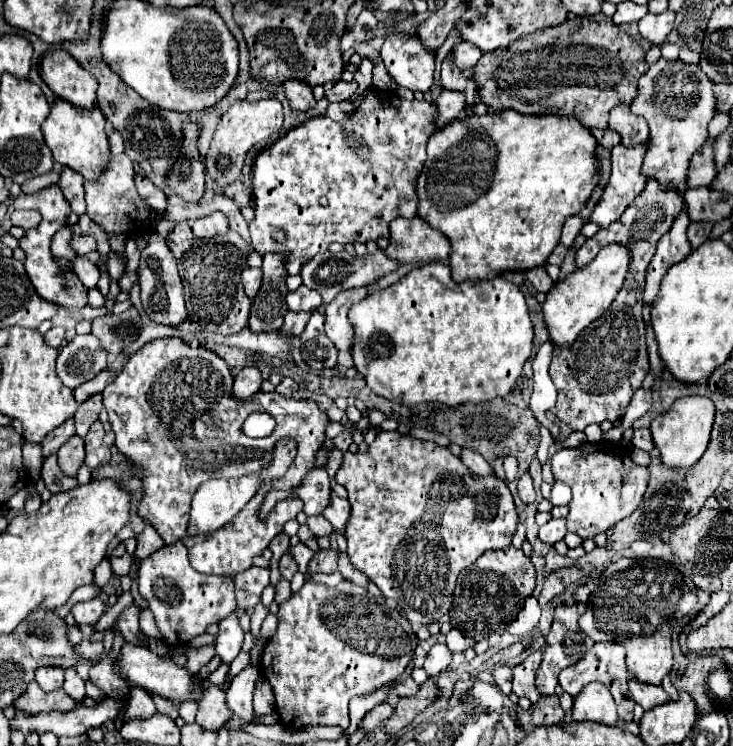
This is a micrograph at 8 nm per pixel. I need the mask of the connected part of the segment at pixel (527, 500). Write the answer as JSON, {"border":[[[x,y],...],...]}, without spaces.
{"border":[[[525,473],[523,477],[519,477],[517,491],[519,491],[519,497],[521,497],[521,501],[525,505],[535,503],[535,489],[533,489],[533,481],[531,481],[531,475],[529,473]]]}

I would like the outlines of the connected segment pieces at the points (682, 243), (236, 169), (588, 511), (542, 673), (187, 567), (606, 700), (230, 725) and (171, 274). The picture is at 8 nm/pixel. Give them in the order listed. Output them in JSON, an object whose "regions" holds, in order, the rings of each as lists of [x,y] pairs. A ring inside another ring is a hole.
{"regions":[[[[683,203],[683,209],[679,211],[679,215],[675,217],[669,233],[665,233],[659,243],[657,243],[657,251],[655,257],[647,269],[647,283],[645,283],[645,291],[643,291],[643,301],[645,303],[653,303],[653,299],[659,293],[659,283],[663,279],[663,275],[667,273],[667,269],[679,261],[683,261],[689,253],[691,253],[691,245],[687,239],[687,227],[689,227],[689,217],[687,217],[687,205]]],[[[261,99],[255,103],[249,103],[249,101],[233,103],[221,117],[217,131],[213,135],[211,147],[205,155],[207,173],[215,179],[219,187],[223,189],[229,187],[241,175],[241,167],[243,167],[245,155],[249,153],[249,149],[259,145],[261,141],[273,139],[279,133],[281,125],[283,125],[283,105],[277,99]]],[[[611,441],[583,443],[575,449],[561,449],[551,457],[551,467],[555,479],[573,489],[567,531],[577,533],[581,539],[605,533],[617,521],[629,517],[639,507],[649,481],[649,469],[637,465],[625,445]]],[[[571,603],[571,605],[559,605],[555,609],[555,619],[553,619],[553,625],[551,625],[551,631],[547,635],[547,645],[545,645],[545,651],[543,651],[543,663],[537,671],[537,679],[535,679],[535,685],[537,685],[537,691],[541,695],[555,695],[555,689],[557,689],[557,677],[559,677],[559,671],[573,665],[575,661],[581,661],[581,657],[587,653],[587,649],[591,649],[595,643],[591,637],[587,637],[581,629],[579,629],[579,623],[577,619],[585,613],[585,605],[583,603]]],[[[183,543],[167,545],[143,559],[139,573],[139,593],[147,599],[167,645],[185,645],[189,639],[205,633],[207,625],[219,623],[237,609],[233,581],[229,577],[209,577],[197,573],[187,559],[187,549]]],[[[599,681],[585,685],[585,689],[575,697],[573,719],[617,725],[617,707],[609,689]]],[[[245,667],[239,675],[229,681],[227,687],[227,705],[233,711],[233,717],[223,725],[227,729],[239,729],[241,725],[249,725],[253,715],[253,689],[259,679],[259,671],[255,667]]],[[[157,233],[151,235],[147,247],[141,251],[141,261],[139,261],[137,271],[139,271],[139,285],[141,285],[141,303],[143,303],[143,311],[147,313],[147,317],[161,325],[171,325],[171,327],[181,325],[187,319],[183,285],[181,285],[181,277],[177,273],[175,257],[167,247],[165,237],[161,237]]]]}

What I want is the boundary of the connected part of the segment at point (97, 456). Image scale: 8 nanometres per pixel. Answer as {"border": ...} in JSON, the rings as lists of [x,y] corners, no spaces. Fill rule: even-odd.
{"border":[[[95,421],[85,437],[85,451],[87,451],[85,465],[89,469],[99,469],[99,467],[107,465],[111,459],[111,449],[105,445],[103,437],[105,437],[103,425],[101,425],[101,421]]]}

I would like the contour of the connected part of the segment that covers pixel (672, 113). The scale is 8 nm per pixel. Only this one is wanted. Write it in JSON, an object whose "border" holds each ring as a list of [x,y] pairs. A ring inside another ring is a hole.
{"border":[[[659,59],[645,75],[641,75],[639,95],[631,105],[631,113],[641,115],[651,131],[641,175],[655,179],[665,189],[677,189],[683,199],[689,157],[701,151],[701,145],[707,141],[707,125],[715,117],[713,81],[699,69],[691,69],[681,61],[671,63]]]}

